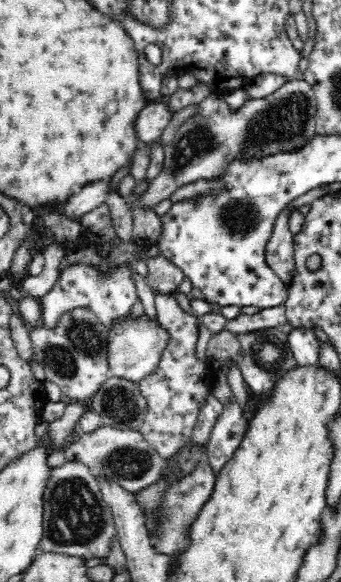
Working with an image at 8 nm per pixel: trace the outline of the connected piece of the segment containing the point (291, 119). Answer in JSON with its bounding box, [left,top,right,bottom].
[139,77,317,209]

